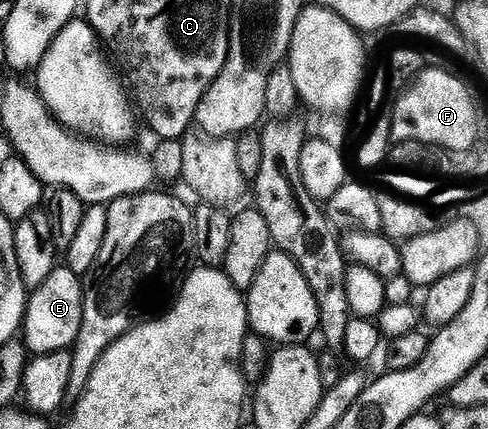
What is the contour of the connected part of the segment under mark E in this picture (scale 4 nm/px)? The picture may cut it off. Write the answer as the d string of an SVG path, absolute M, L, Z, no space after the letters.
M60 264L37 290L28 295L28 306L24 309L22 341L32 356L54 354L76 345L76 337L82 328L82 300L84 284L81 275Z

